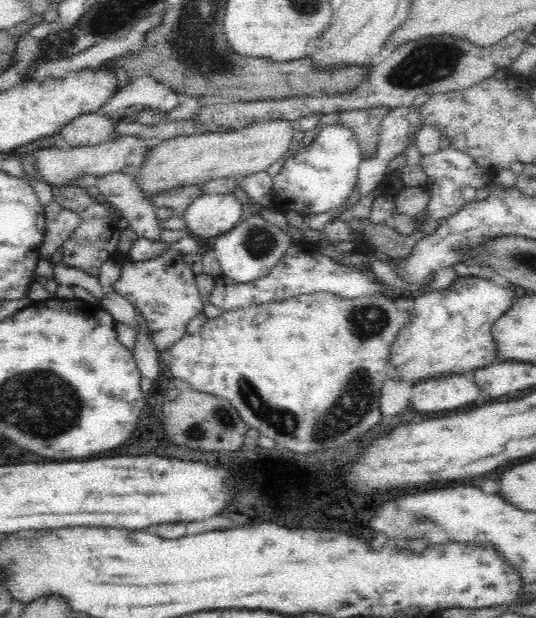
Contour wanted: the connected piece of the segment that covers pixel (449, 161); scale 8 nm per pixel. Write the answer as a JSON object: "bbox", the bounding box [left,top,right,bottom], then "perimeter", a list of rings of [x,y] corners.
{"bbox":[419,146,491,222],"perimeter":[[[451,146],[443,150],[439,149],[433,154],[422,155],[419,165],[421,165],[423,173],[427,175],[426,185],[430,187],[429,202],[425,210],[420,212],[420,216],[425,215],[425,217],[437,222],[441,221],[442,218],[455,214],[466,203],[461,197],[461,190],[465,186],[488,187],[491,183],[491,178],[487,176],[483,167],[473,162],[471,156]]]}

